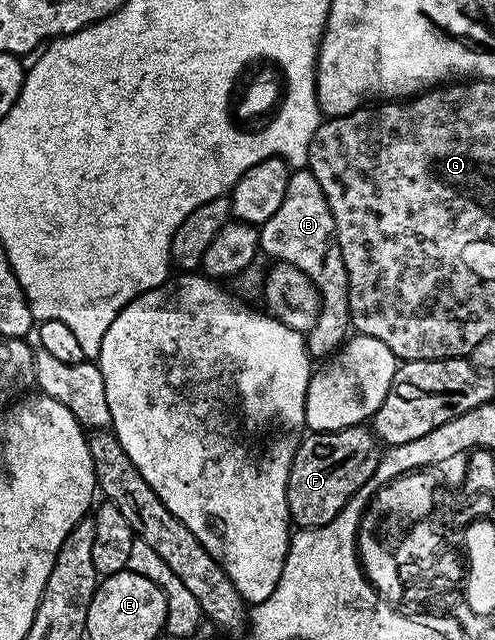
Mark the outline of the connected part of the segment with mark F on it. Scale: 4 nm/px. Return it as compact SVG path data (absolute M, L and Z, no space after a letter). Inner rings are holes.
M365 424L306 435L302 442L296 443L293 452L287 480L287 504L290 519L298 527L312 528L335 520L337 513L352 500L355 492L371 480L375 468L379 468L381 463L383 446Z

